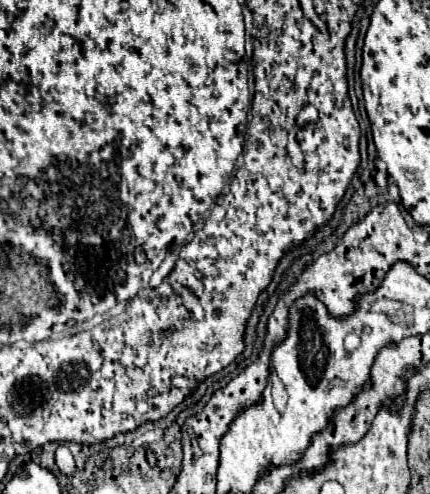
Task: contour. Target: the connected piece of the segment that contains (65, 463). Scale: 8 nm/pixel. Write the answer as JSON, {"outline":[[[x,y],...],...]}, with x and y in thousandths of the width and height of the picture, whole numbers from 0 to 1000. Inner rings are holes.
{"outline":[[[137,903],[133,907],[128,935],[133,935],[133,943],[137,943],[142,955],[151,955],[151,960],[170,960],[174,955],[174,935],[170,935],[170,923],[165,923],[165,915],[160,915],[156,903]]]}

